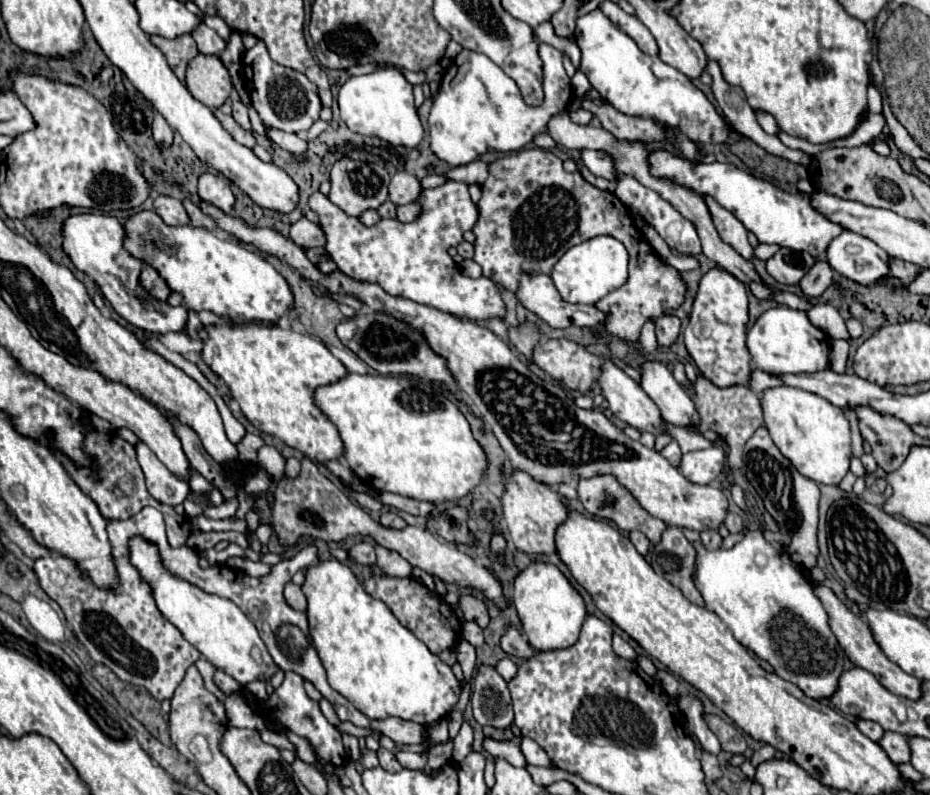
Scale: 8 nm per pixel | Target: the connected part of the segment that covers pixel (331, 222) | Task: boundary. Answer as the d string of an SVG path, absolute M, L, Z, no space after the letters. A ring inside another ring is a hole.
M446 182L438 188L424 189L417 202L422 211L418 220L402 224L398 220L380 220L366 228L358 218L346 216L334 206L328 196L314 192L308 206L318 214L320 226L326 234L326 250L338 268L362 282L380 284L388 294L402 296L418 304L434 306L442 312L450 312L468 320L504 318L506 304L498 286L490 278L468 278L454 264L448 254L450 246L460 244L466 230L472 230L478 220L478 206L470 200L468 186L464 182Z

